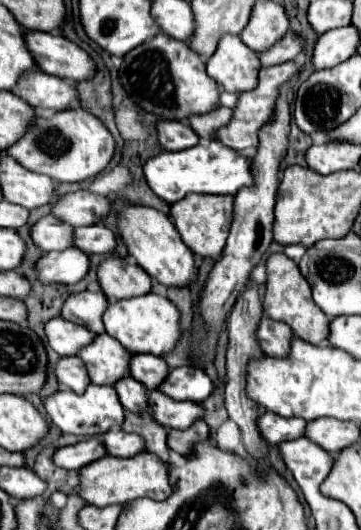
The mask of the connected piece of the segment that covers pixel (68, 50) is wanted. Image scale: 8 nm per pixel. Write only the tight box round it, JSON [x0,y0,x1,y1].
[25,32,95,82]

